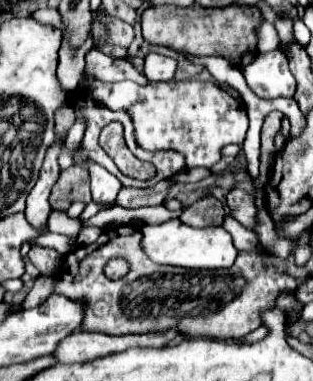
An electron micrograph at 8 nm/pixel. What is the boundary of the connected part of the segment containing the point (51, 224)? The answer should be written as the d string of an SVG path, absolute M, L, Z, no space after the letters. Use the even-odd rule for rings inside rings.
M53 209L51 215L49 215L49 219L47 219L47 227L49 227L51 233L65 233L65 235L71 235L71 237L73 237L73 241L71 241L71 243L73 243L73 249L77 247L75 237L77 237L77 233L79 233L79 229L81 229L81 225L79 225L77 219L71 219L67 213ZM75 227L77 227L77 231L71 233L71 229L75 229Z

